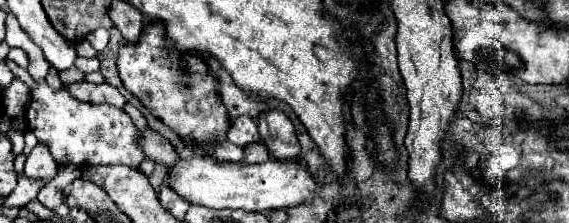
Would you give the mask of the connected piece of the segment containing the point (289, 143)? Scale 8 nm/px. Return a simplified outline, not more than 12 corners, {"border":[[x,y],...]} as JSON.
{"border":[[284,111],[256,119],[262,141],[278,159],[300,155]]}

